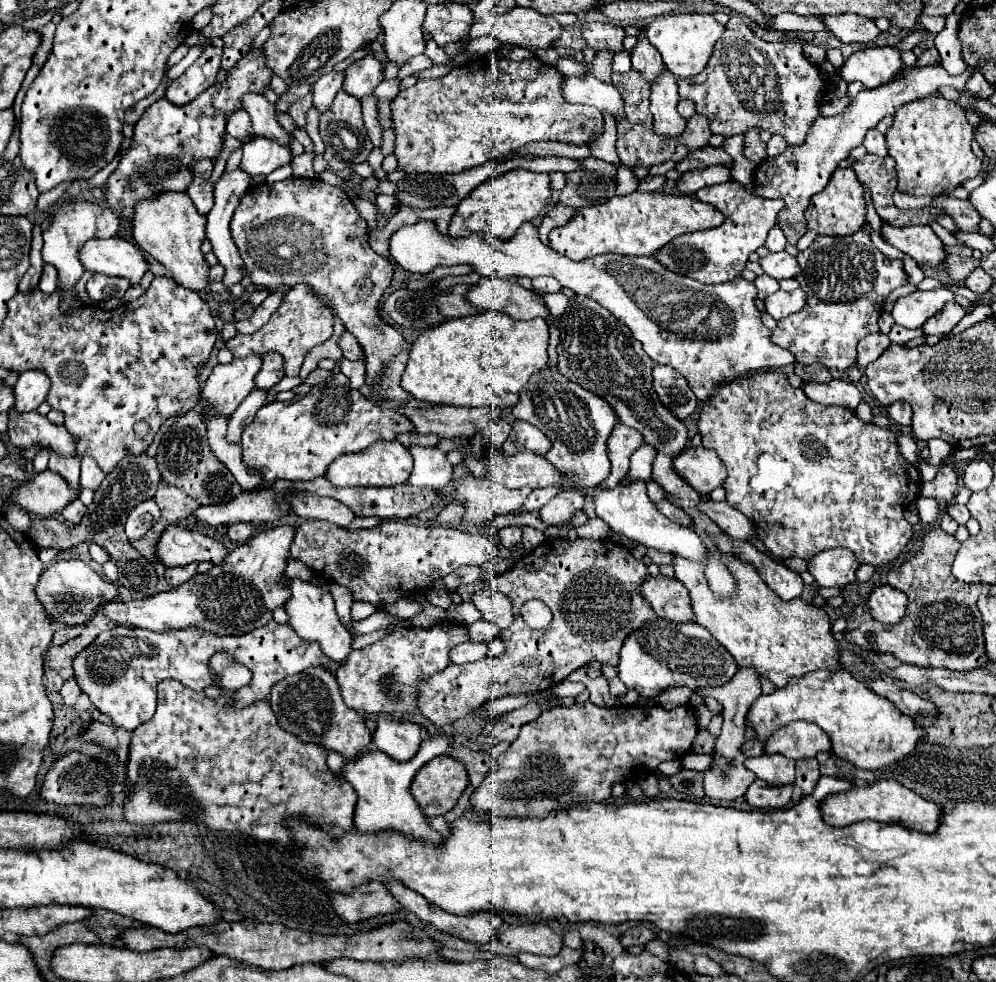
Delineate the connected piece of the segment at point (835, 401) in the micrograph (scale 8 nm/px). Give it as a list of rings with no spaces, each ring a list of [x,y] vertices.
[[[831,380],[827,384],[805,384],[805,394],[825,406],[845,406],[849,410],[855,410],[861,402],[861,392],[855,384],[847,380]]]

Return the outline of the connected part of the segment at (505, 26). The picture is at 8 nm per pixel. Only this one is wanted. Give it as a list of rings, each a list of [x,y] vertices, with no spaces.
[[[511,8],[495,18],[493,36],[501,44],[523,48],[549,48],[559,38],[561,26],[553,16],[543,16],[531,8]]]

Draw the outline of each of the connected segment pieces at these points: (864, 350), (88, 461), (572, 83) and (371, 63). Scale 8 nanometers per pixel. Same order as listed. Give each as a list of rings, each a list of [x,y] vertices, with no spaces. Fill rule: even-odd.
[[[875,332],[875,334],[869,334],[865,336],[861,342],[859,342],[859,358],[857,358],[857,366],[863,370],[869,362],[877,360],[885,350],[887,346],[891,344],[889,336],[887,334],[881,334],[881,332]]]
[[[85,454],[83,460],[81,460],[81,488],[97,490],[101,486],[103,478],[105,478],[105,474],[99,468],[99,464],[95,462],[95,458],[91,458],[89,454]]]
[[[589,74],[585,78],[569,76],[563,86],[563,94],[567,96],[567,100],[571,104],[595,106],[597,110],[611,114],[615,120],[623,118],[623,114],[625,114],[623,96],[619,94],[619,90],[613,84],[601,82]]]
[[[365,56],[353,62],[345,70],[343,90],[355,98],[363,98],[373,94],[373,90],[383,82],[383,64],[375,56]]]

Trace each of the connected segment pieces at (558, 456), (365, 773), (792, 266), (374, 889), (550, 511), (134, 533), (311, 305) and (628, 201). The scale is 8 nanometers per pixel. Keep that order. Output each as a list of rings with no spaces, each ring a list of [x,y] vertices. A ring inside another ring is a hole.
[[[545,366],[529,378],[519,394],[519,402],[513,406],[513,416],[527,420],[543,430],[543,434],[553,444],[545,458],[555,464],[559,472],[573,474],[573,488],[601,484],[609,476],[611,462],[607,460],[605,442],[617,424],[615,412],[611,412],[611,406],[607,406],[603,398],[587,392],[585,388],[559,374],[555,366]]]
[[[437,734],[437,736],[425,738],[421,742],[419,752],[407,762],[391,760],[391,756],[387,756],[379,750],[365,752],[361,758],[345,762],[343,776],[345,776],[347,782],[351,782],[351,786],[359,794],[357,808],[355,808],[355,818],[353,818],[357,832],[359,834],[395,832],[395,834],[401,834],[401,836],[411,838],[411,840],[425,840],[425,842],[431,842],[435,846],[441,846],[443,836],[429,826],[427,816],[419,810],[419,804],[415,802],[415,798],[409,792],[409,784],[411,784],[413,776],[417,774],[417,770],[421,766],[425,766],[435,756],[447,754],[449,750],[451,750],[451,740],[447,736]]]
[[[779,252],[779,254],[769,254],[765,258],[759,260],[761,268],[765,270],[765,274],[769,274],[775,280],[785,280],[785,278],[795,278],[799,274],[799,264],[793,256],[789,256],[787,252]]]
[[[379,880],[363,882],[349,894],[329,894],[333,910],[347,922],[359,922],[377,914],[389,914],[401,908],[401,904],[387,892]]]
[[[559,492],[549,504],[539,510],[543,522],[559,526],[569,522],[583,508],[583,496],[575,492]]]
[[[145,500],[141,504],[137,504],[125,522],[125,534],[129,540],[137,540],[141,538],[155,522],[159,520],[159,506],[155,504],[155,500]]]
[[[295,286],[283,296],[281,306],[271,314],[271,318],[265,326],[261,326],[257,332],[247,334],[247,336],[237,334],[225,346],[233,352],[235,358],[249,356],[251,352],[257,352],[261,356],[267,352],[281,352],[281,356],[285,358],[285,374],[297,376],[305,354],[313,346],[323,344],[329,338],[331,338],[331,312],[327,308],[323,308],[323,304],[319,304],[319,300],[315,300],[315,296],[311,296],[311,292],[307,292],[307,288]]]
[[[631,192],[629,196],[613,196],[609,202],[599,204],[599,206],[587,206],[581,208],[577,212],[575,218],[571,218],[563,228],[555,228],[549,234],[549,246],[567,256],[569,260],[587,260],[599,254],[623,254],[623,256],[653,256],[657,254],[665,244],[669,244],[673,238],[687,234],[687,232],[697,232],[697,230],[709,230],[715,228],[719,224],[723,224],[725,216],[709,206],[703,204],[701,200],[697,200],[695,196],[669,196],[669,194],[661,194],[661,192]]]

